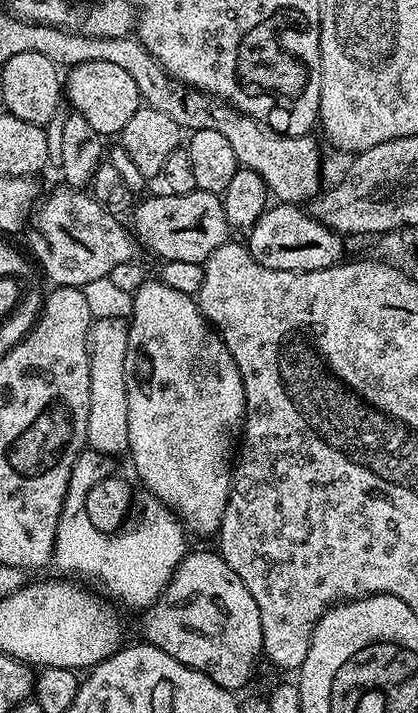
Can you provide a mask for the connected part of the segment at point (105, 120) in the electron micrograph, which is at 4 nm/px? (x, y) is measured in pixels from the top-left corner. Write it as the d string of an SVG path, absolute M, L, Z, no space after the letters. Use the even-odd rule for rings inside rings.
M82 62L67 69L66 79L62 84L66 100L72 103L71 111L77 116L84 116L94 130L102 138L115 137L134 118L134 114L142 107L140 91L122 66L114 66L114 62Z

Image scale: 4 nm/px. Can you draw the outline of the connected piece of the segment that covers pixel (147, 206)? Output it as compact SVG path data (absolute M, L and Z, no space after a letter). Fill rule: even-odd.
M199 190L185 196L163 195L145 195L143 197L145 200L141 204L139 201L131 213L131 216L133 215L132 220L130 219L131 227L136 233L137 240L147 251L149 248L154 255L161 256L164 260L177 260L180 264L196 264L196 266L200 266L208 259L211 252L218 250L218 246L229 243L230 236L228 236L228 232L230 233L230 225L224 213L224 201L220 196Z

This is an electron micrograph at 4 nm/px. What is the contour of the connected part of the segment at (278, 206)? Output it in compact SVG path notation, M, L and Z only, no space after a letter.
M273 203L265 207L255 224L247 229L246 247L256 261L270 270L313 272L332 268L341 263L345 241L339 232L322 226L303 207L295 204Z

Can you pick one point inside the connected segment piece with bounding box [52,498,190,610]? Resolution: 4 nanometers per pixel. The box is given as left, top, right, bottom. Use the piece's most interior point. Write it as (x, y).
(135, 564)

